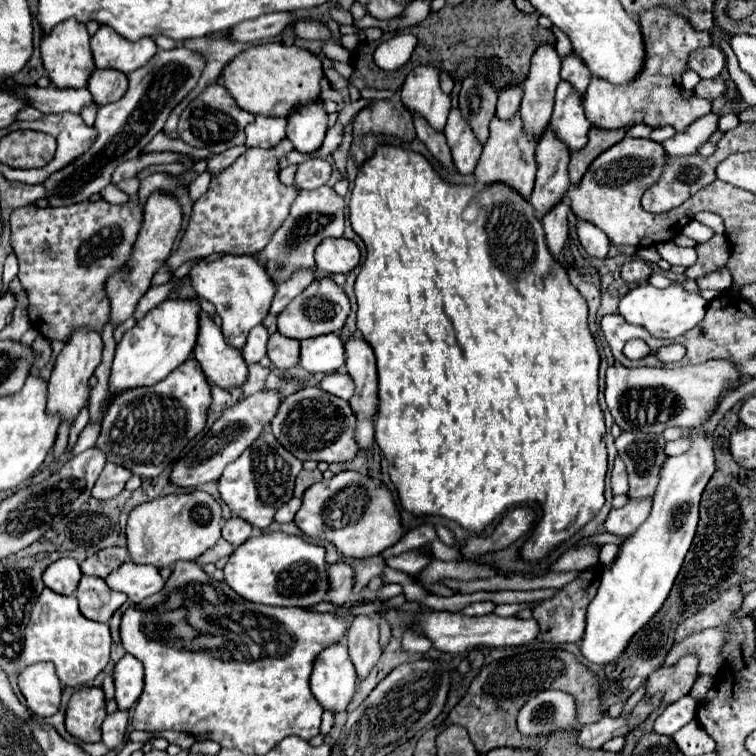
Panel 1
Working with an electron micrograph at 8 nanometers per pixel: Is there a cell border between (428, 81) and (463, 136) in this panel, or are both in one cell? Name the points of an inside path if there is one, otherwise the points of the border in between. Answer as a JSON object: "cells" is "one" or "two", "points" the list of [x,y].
{"cells":"two","points":[[443,132],[444,128],[446,127],[447,119],[451,109]]}

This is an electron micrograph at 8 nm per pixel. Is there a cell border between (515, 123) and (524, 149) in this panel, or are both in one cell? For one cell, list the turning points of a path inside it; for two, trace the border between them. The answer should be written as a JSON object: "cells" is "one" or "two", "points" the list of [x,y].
{"cells":"one","points":[[520,136]]}

